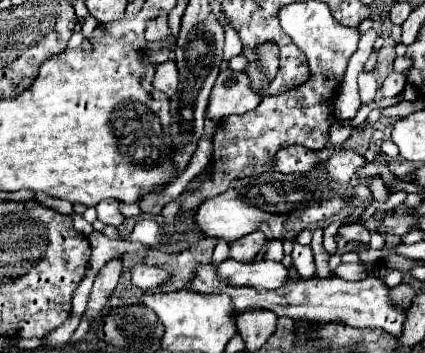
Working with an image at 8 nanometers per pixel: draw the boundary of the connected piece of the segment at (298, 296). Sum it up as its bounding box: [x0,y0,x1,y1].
[186,264,406,336]

